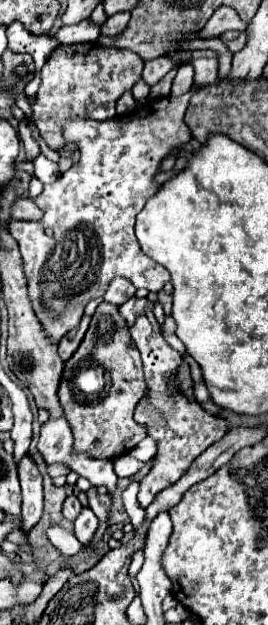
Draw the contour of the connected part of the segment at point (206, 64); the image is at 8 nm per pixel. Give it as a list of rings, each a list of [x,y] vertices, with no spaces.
[[[196,58],[194,60],[194,70],[196,70],[196,84],[216,84],[220,74],[218,74],[218,60],[216,58]]]

